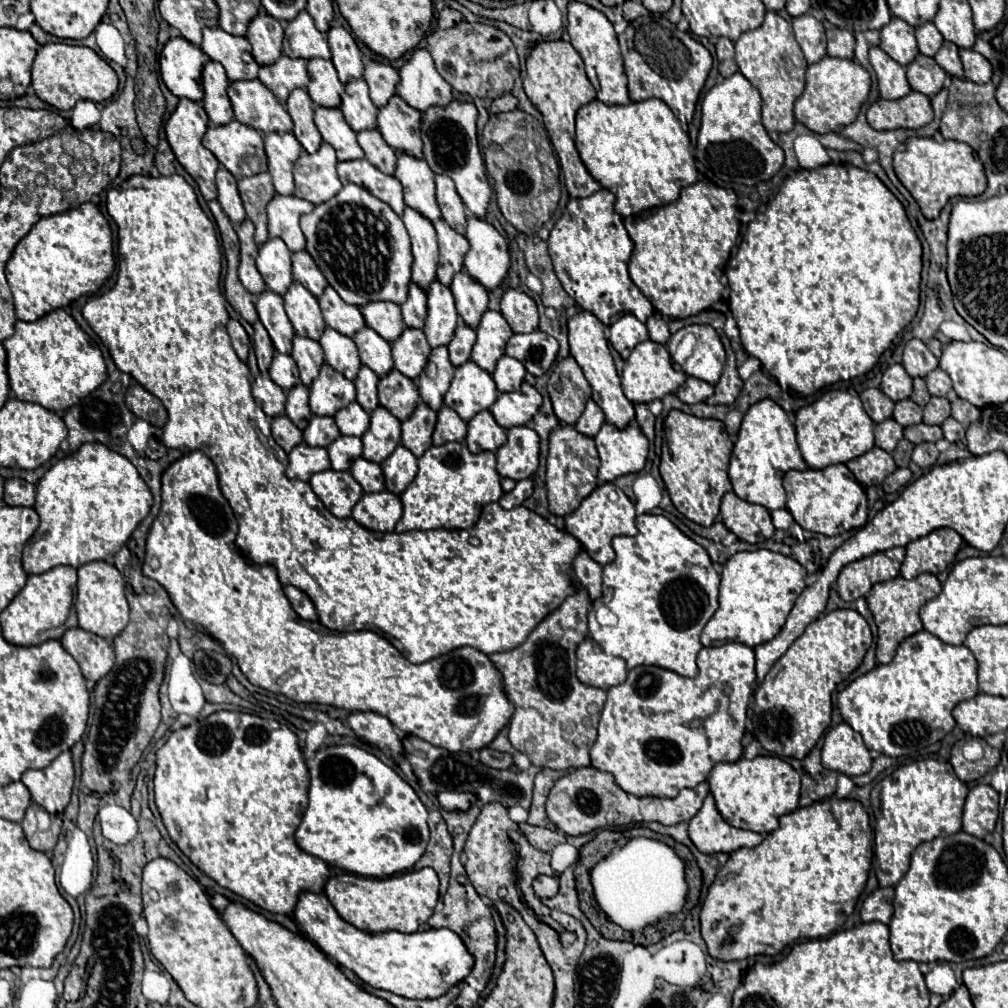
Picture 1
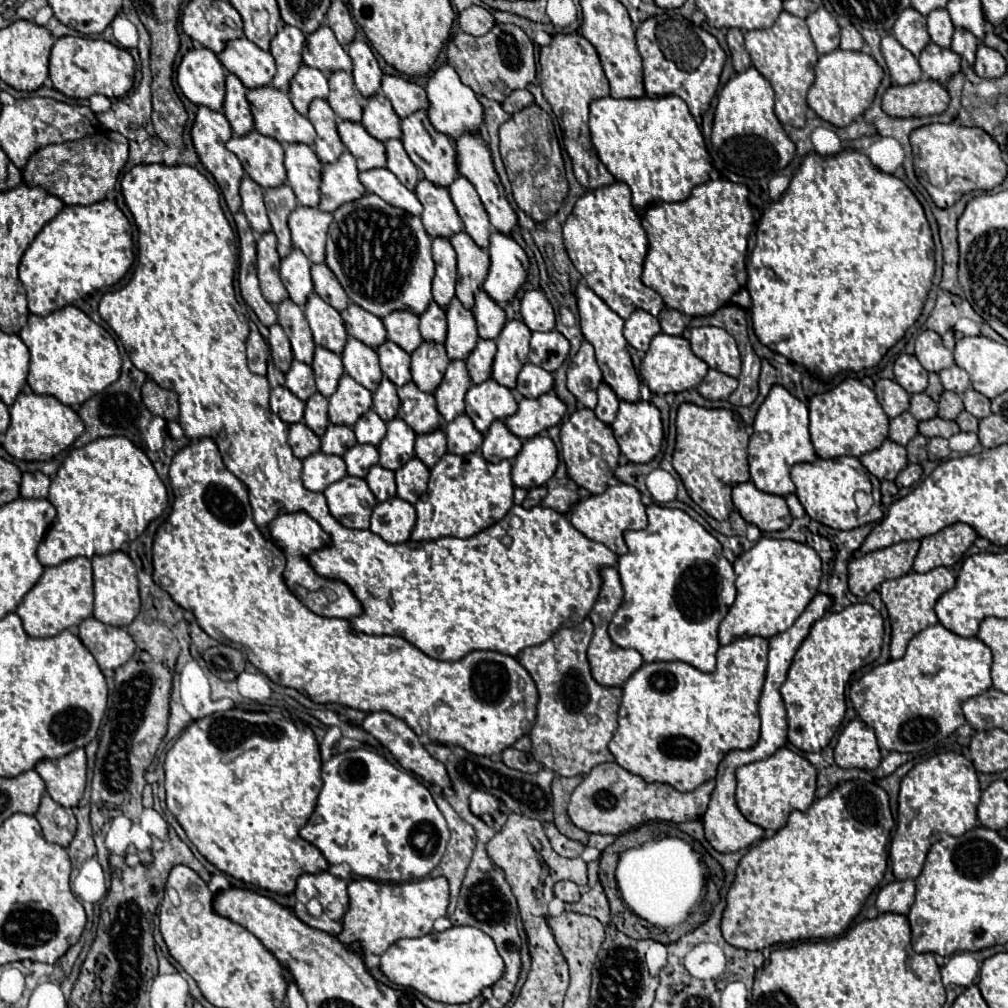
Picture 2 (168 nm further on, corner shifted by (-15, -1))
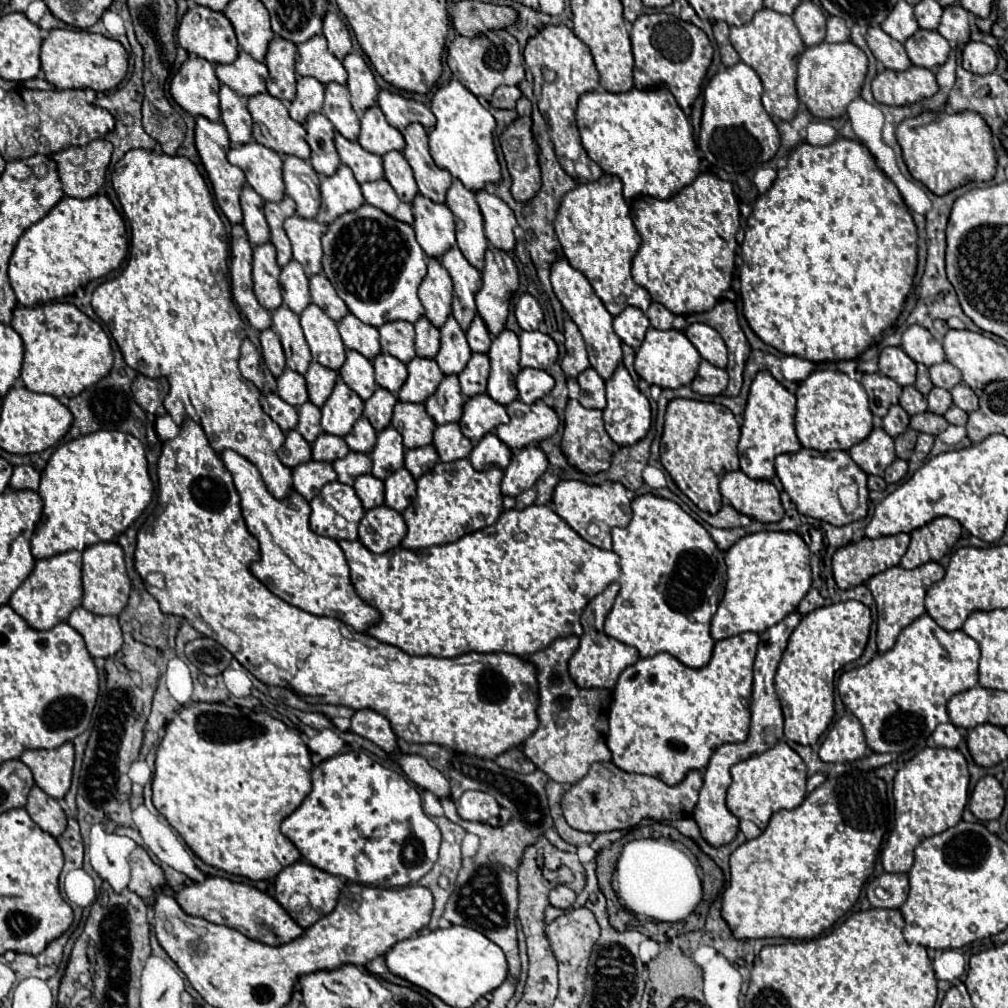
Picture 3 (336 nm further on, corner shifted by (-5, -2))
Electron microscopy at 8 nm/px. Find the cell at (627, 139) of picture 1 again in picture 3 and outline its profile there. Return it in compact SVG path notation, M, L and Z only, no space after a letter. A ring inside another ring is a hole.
M647 88L647 90L629 90L621 94L613 92L587 92L579 98L577 104L577 126L583 148L589 158L601 166L603 172L615 174L623 182L623 196L627 200L637 198L639 194L647 194L653 198L669 198L677 194L683 186L693 182L700 172L700 157L697 154L697 144L693 128L679 108L673 94L665 88Z

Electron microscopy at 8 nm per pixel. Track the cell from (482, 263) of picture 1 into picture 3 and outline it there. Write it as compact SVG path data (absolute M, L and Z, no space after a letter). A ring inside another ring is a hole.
M489 248L485 254L483 286L477 292L477 312L487 330L497 336L505 330L511 298L519 286L519 272L507 252Z

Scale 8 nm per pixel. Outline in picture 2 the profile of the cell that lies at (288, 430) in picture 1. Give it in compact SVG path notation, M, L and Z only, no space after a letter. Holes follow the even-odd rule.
M293 423L289 425L289 445L295 453L295 457L305 459L311 453L319 451L319 437L305 425L305 423Z

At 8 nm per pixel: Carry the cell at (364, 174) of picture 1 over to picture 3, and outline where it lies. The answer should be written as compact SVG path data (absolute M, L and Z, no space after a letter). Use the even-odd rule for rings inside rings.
M387 180L365 182L365 184L361 184L361 190L363 190L363 196L365 196L367 204L383 210L385 214L389 214L395 220L401 220L405 224L413 224L411 204L401 202Z

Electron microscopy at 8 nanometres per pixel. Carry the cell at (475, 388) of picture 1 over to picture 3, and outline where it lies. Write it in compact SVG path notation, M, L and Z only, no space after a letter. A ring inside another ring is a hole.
M477 394L467 400L463 416L459 420L461 432L475 444L485 434L493 432L499 424L509 424L505 406L493 402L489 394Z

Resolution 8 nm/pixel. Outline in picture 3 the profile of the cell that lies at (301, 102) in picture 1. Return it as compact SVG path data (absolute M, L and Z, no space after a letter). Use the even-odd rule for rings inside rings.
M323 114L307 118L307 144L311 146L311 166L317 174L333 176L339 168L339 154L335 150L335 128Z

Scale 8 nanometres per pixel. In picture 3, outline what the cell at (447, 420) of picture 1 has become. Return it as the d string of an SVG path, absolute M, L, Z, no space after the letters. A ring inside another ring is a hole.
M457 422L437 426L433 434L433 446L441 462L455 462L455 460L467 458L473 448L473 444L461 434Z

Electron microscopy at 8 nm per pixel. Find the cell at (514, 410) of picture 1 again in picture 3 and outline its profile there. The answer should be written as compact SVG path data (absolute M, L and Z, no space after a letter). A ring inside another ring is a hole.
M515 400L507 406L507 414L511 422L497 426L495 434L511 450L521 450L533 442L551 438L559 426L555 410L549 408L543 400L537 400L535 404Z

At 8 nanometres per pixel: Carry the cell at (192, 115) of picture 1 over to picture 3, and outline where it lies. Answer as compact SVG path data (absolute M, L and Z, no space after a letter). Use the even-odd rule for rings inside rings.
M199 116L197 126L195 126L195 146L199 150L207 176L213 184L213 192L215 192L215 200L217 200L219 208L225 212L225 216L231 220L231 224L241 224L243 212L241 212L241 204L239 204L239 194L241 194L241 188L245 186L245 174L241 168L229 164L229 160L227 160L227 150L231 148L231 142L229 142L229 134L227 134L225 126L221 122L211 122L211 120Z

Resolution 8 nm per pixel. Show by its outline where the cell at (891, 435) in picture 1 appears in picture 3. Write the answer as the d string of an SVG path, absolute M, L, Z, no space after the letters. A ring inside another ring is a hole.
M899 404L891 406L889 412L887 412L887 416L883 418L883 428L885 428L885 432L887 432L889 436L897 436L897 434L905 432L907 426L909 426L909 414L907 414Z

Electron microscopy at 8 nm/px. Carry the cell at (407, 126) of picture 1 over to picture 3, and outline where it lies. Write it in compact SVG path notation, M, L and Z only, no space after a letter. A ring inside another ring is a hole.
M409 124L403 130L403 138L407 142L403 154L413 168L419 192L433 202L445 204L447 190L449 190L453 178L451 178L451 174L445 174L445 170L437 170L437 166L433 166L433 158L429 154L429 146L427 146L427 142L429 142L427 130L421 124Z

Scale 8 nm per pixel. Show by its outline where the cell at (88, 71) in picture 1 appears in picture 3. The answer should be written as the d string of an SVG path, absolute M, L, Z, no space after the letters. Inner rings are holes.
M55 28L41 44L41 70L45 72L45 80L59 90L91 88L95 92L103 92L115 88L127 74L127 60L129 54L119 40L83 30Z

